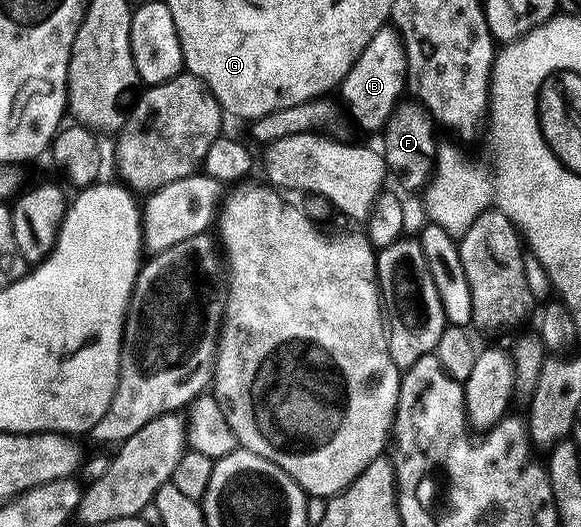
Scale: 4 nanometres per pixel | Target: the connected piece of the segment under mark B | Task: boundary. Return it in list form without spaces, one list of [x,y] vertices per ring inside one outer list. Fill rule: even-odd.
[[[386,24],[380,27],[377,35],[373,35],[373,39],[369,39],[365,51],[361,51],[357,63],[353,63],[349,75],[343,80],[341,91],[349,97],[352,111],[361,120],[368,121],[375,131],[379,131],[404,96],[403,84],[408,84],[408,81],[403,35],[398,29]]]

